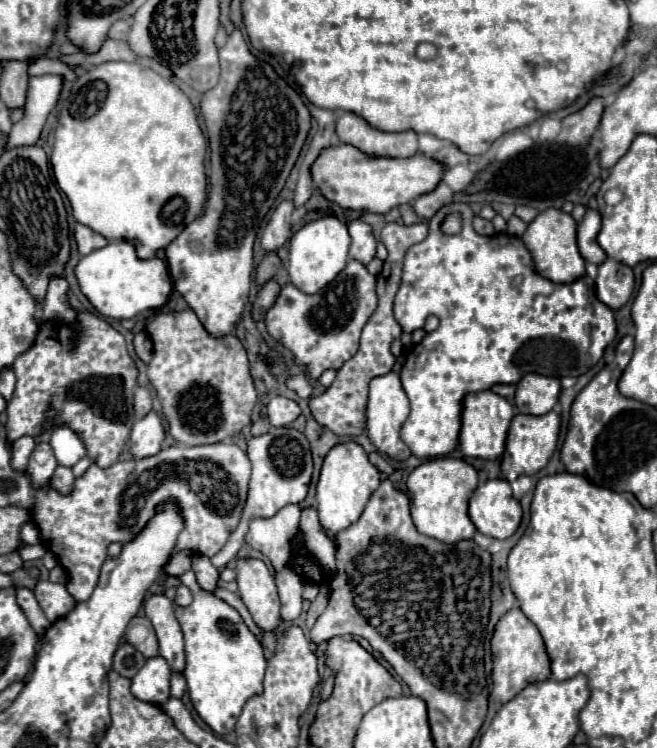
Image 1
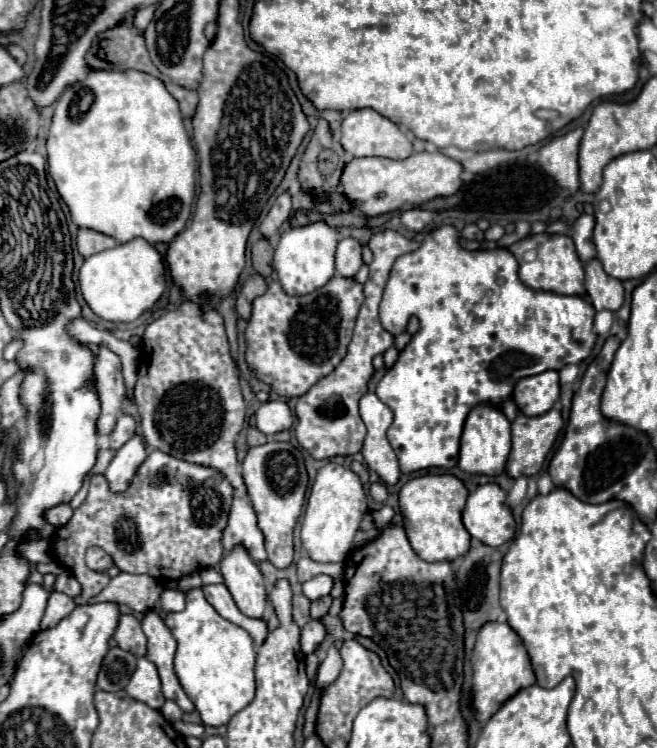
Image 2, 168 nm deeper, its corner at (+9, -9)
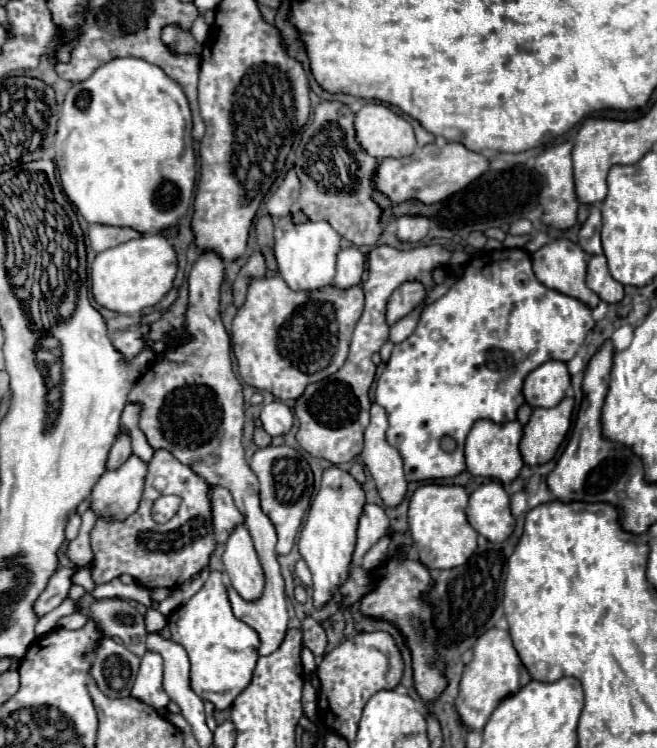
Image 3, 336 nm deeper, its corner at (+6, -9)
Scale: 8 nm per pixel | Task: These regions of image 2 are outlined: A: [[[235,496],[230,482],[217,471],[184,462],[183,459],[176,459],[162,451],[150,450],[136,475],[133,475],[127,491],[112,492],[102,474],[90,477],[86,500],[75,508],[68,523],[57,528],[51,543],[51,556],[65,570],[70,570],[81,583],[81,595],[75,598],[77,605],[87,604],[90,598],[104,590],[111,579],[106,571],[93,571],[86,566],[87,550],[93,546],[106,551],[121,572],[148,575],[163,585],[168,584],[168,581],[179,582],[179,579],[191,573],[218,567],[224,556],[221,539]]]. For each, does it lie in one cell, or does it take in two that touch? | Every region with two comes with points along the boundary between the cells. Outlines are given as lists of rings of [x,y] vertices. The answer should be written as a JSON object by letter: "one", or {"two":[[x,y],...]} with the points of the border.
{"A":"one"}

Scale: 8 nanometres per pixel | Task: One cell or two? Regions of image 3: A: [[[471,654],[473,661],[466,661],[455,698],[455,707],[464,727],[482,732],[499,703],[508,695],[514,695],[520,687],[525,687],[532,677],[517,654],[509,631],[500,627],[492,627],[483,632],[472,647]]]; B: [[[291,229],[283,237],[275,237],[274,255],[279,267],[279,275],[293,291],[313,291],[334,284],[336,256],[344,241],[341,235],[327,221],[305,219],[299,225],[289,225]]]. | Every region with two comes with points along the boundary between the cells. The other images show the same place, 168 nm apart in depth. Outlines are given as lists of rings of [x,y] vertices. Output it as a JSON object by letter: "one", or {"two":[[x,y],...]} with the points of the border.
{"A":"one","B":"one"}

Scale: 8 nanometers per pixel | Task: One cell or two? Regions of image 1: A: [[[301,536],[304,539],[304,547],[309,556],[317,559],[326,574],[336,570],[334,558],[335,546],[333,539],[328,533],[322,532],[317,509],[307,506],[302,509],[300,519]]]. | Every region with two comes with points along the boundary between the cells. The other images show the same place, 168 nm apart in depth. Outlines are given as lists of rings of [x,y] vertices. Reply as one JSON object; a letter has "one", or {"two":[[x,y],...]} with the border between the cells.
{"A":"one"}

